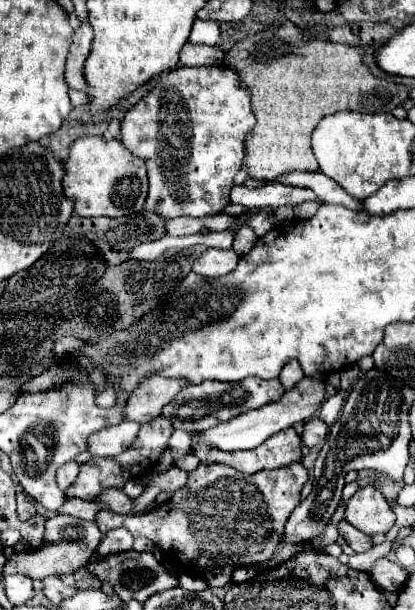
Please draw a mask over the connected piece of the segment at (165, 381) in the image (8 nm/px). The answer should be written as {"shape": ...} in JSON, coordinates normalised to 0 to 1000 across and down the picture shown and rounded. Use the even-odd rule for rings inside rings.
{"shape":[[[381,615],[347,618],[347,625],[333,631],[333,638],[323,638],[318,651],[308,654],[304,687],[333,693],[361,693],[448,631],[458,628]]]}

